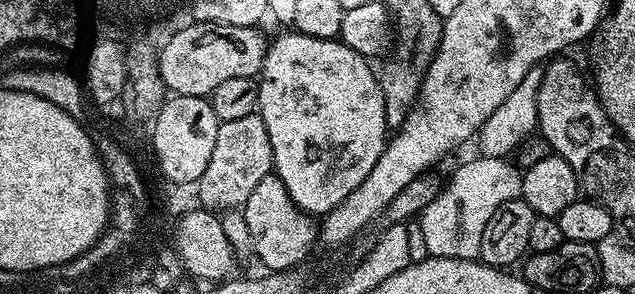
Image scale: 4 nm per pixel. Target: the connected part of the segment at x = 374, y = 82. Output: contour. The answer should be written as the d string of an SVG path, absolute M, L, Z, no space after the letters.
M294 30L272 39L263 60L257 111L265 122L265 130L269 130L275 159L273 172L281 178L285 190L289 190L291 201L312 217L322 218L345 202L365 182L365 174L377 166L377 158L381 158L387 145L387 103L376 69L367 64L370 64L368 57L357 54L338 38L322 40Z

